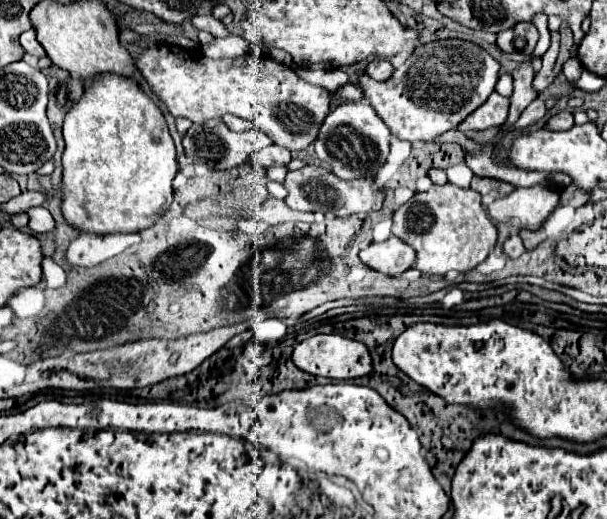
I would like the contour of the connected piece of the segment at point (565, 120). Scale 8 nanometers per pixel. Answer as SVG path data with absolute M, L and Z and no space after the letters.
M561 111L561 113L553 115L553 117L547 121L547 127L549 127L549 129L555 129L555 131L571 129L571 127L573 127L573 115L571 115L571 111Z

